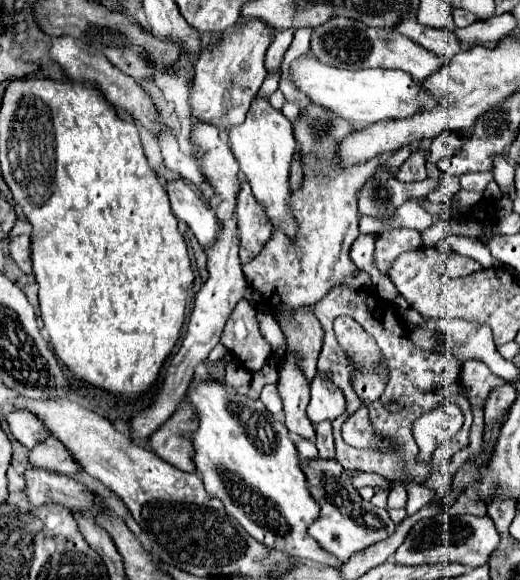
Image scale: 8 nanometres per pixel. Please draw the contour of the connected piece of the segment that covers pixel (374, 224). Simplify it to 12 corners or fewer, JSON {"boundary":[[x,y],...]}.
{"boundary":[[361,216],[361,232],[379,232],[383,230],[381,218]]}

